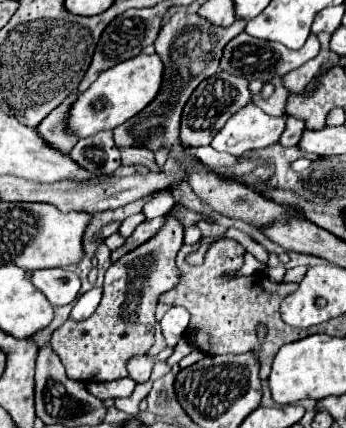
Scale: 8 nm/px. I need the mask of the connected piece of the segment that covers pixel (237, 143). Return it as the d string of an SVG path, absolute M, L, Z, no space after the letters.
M247 104L217 132L211 146L219 152L239 156L249 148L267 148L281 140L287 116L269 116L255 104Z

